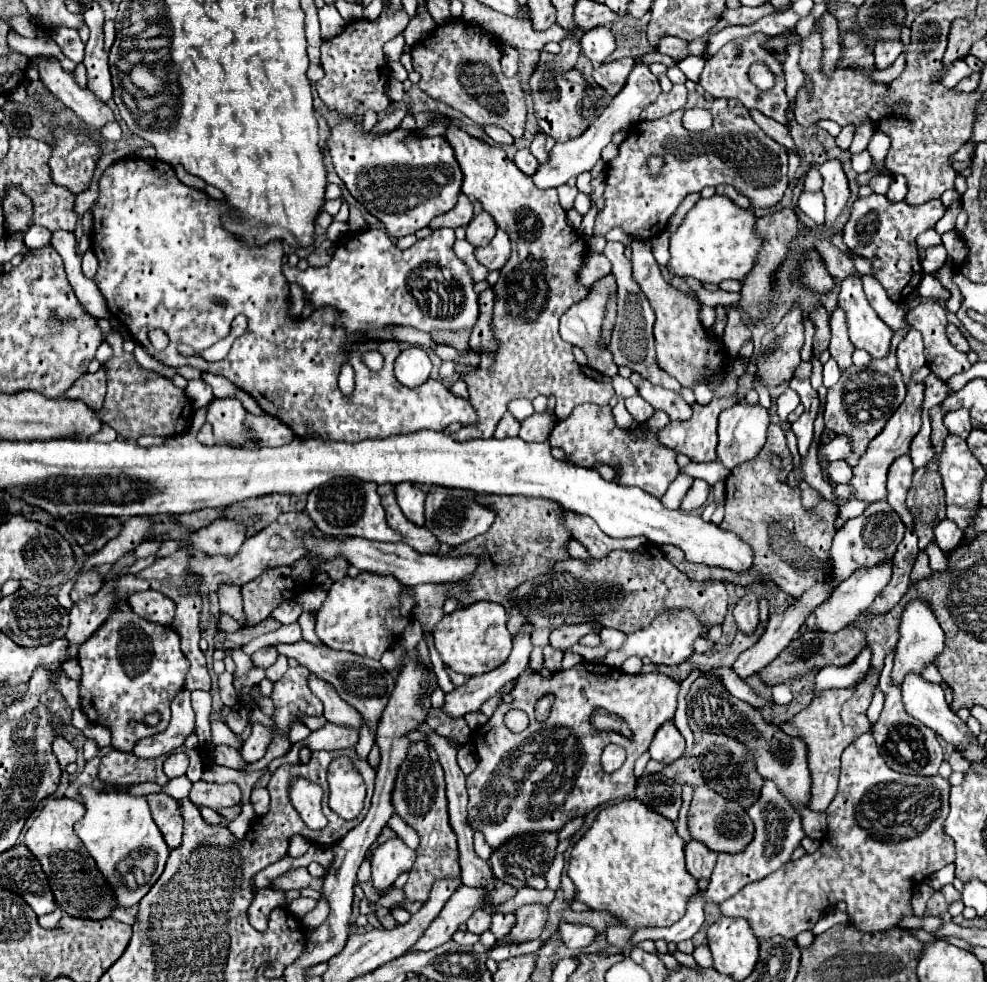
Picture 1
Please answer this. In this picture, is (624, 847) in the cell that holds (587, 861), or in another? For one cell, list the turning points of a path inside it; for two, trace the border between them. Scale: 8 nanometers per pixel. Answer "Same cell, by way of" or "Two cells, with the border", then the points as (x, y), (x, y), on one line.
Same cell, by way of (605, 859)

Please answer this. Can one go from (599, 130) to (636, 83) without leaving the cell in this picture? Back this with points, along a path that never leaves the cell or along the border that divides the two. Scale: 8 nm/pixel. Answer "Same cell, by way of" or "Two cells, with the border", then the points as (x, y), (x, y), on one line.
Same cell, by way of (623, 108)

